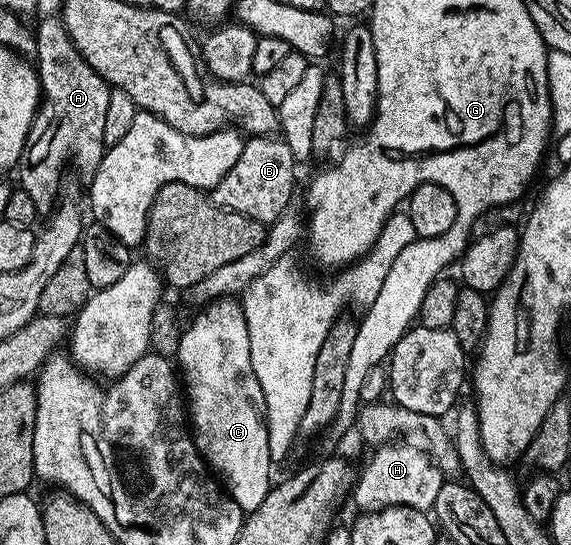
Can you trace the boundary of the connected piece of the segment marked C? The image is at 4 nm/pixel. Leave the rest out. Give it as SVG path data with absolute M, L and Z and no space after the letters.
M231 296L208 301L198 312L200 314L192 320L191 326L189 322L184 329L177 355L177 366L181 371L182 385L185 387L185 398L189 403L189 426L193 431L199 455L217 475L227 495L244 512L250 512L261 508L261 500L265 500L265 496L271 491L273 451L269 448L265 396L261 392L261 384L257 384L257 376L253 372L253 360L249 356L249 328L245 324L242 305Z

